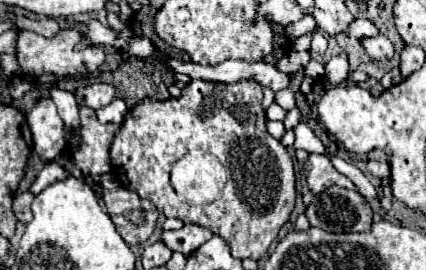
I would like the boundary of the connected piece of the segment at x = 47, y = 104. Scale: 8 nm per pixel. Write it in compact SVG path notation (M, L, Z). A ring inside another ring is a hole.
M38 99L28 113L28 125L34 137L34 151L42 161L54 161L66 149L64 121L52 99Z

